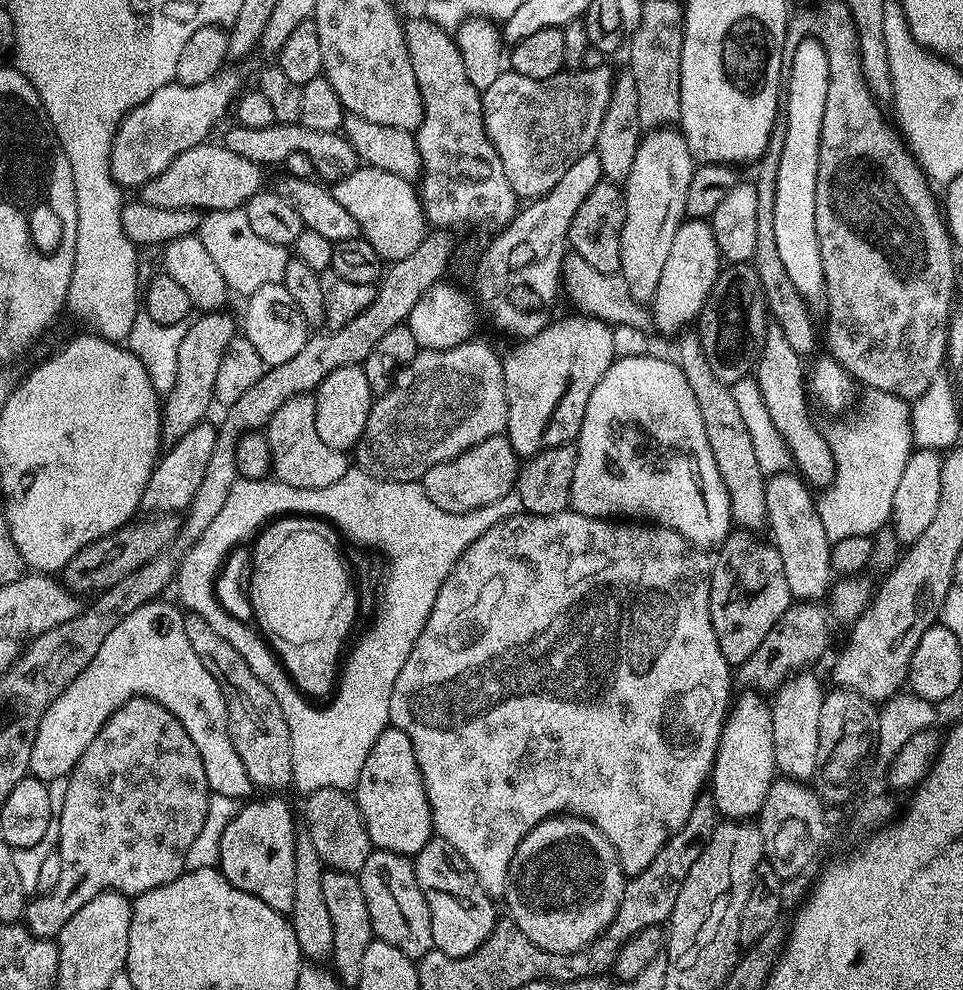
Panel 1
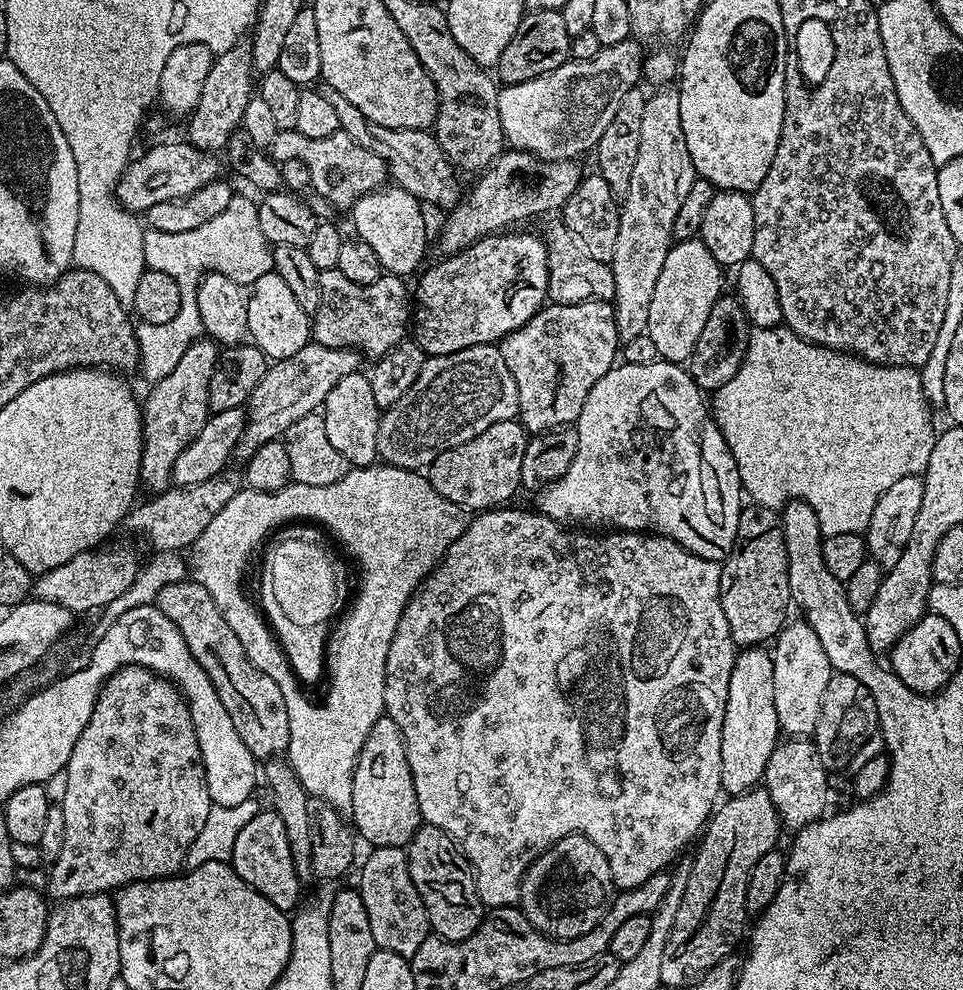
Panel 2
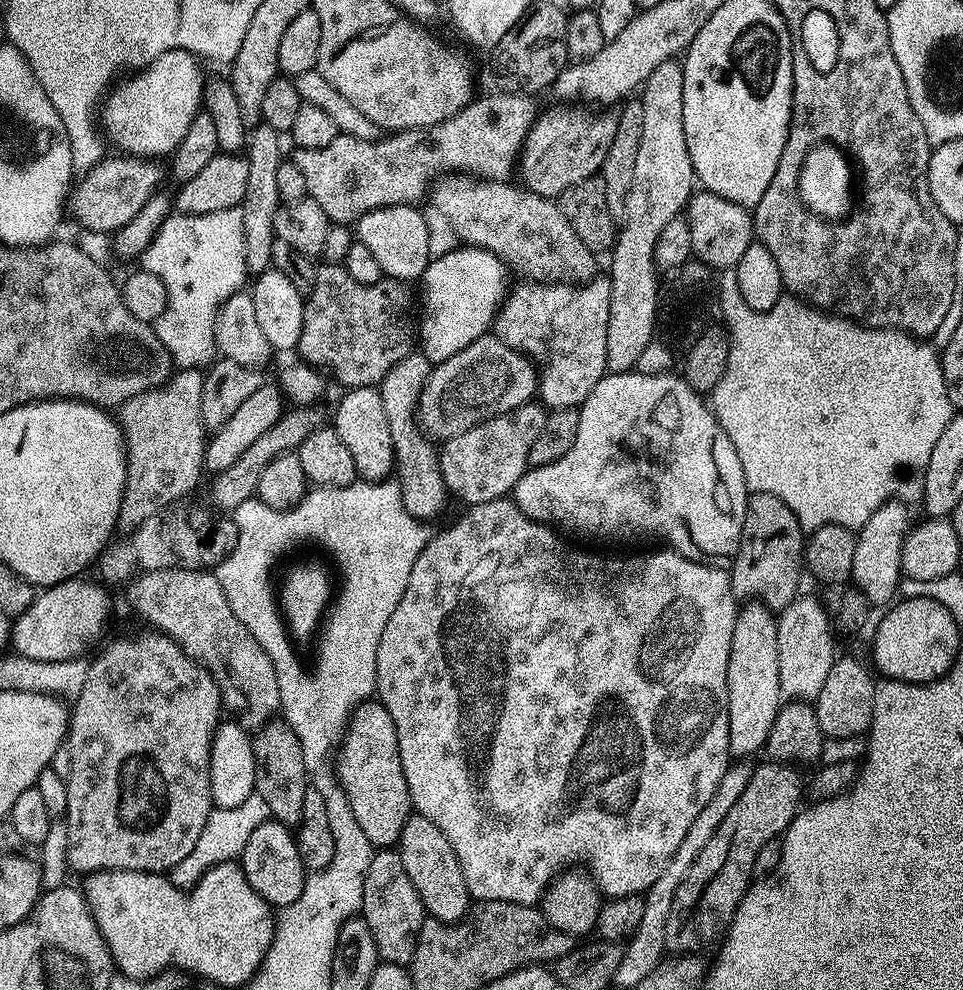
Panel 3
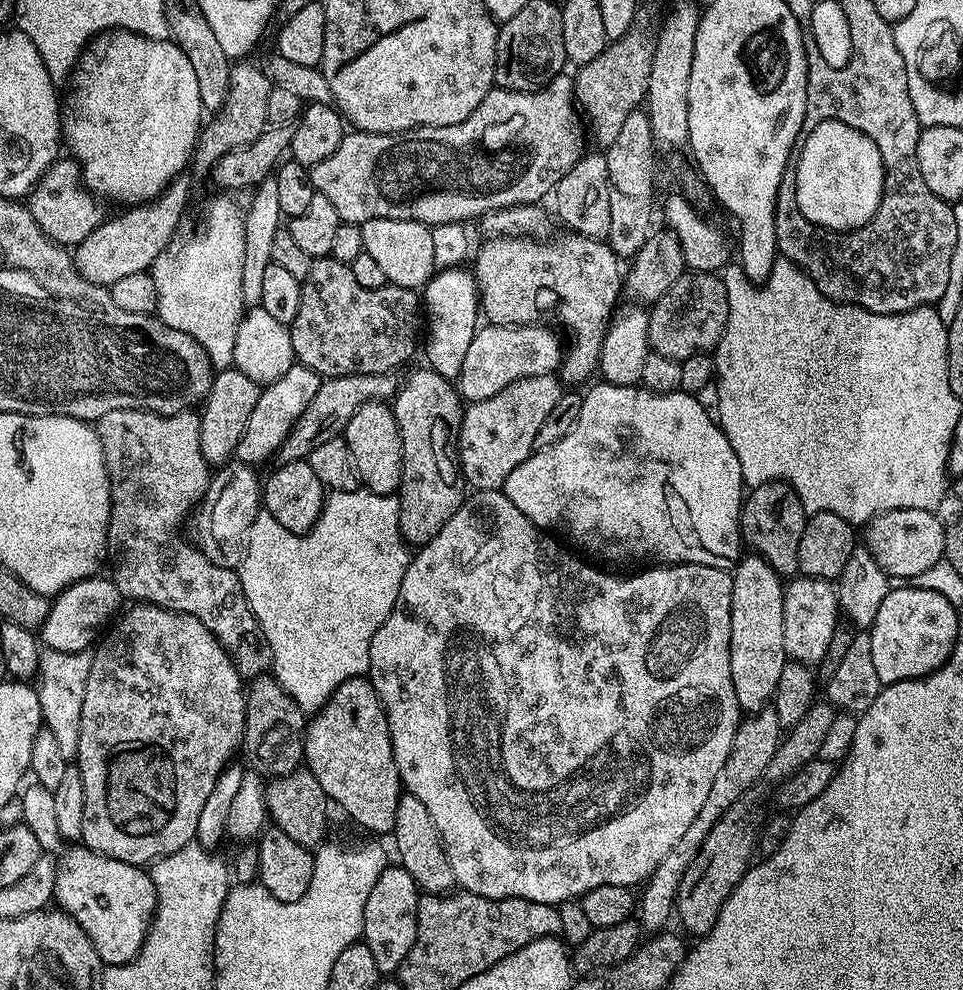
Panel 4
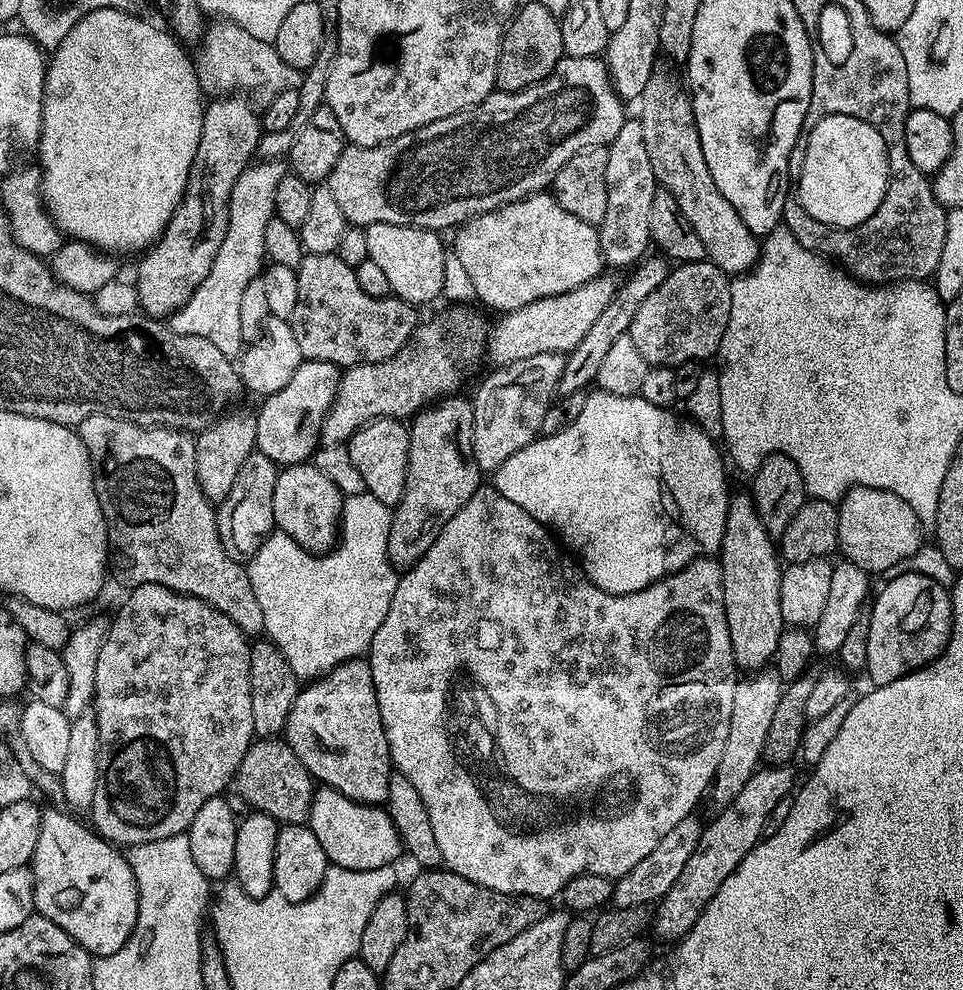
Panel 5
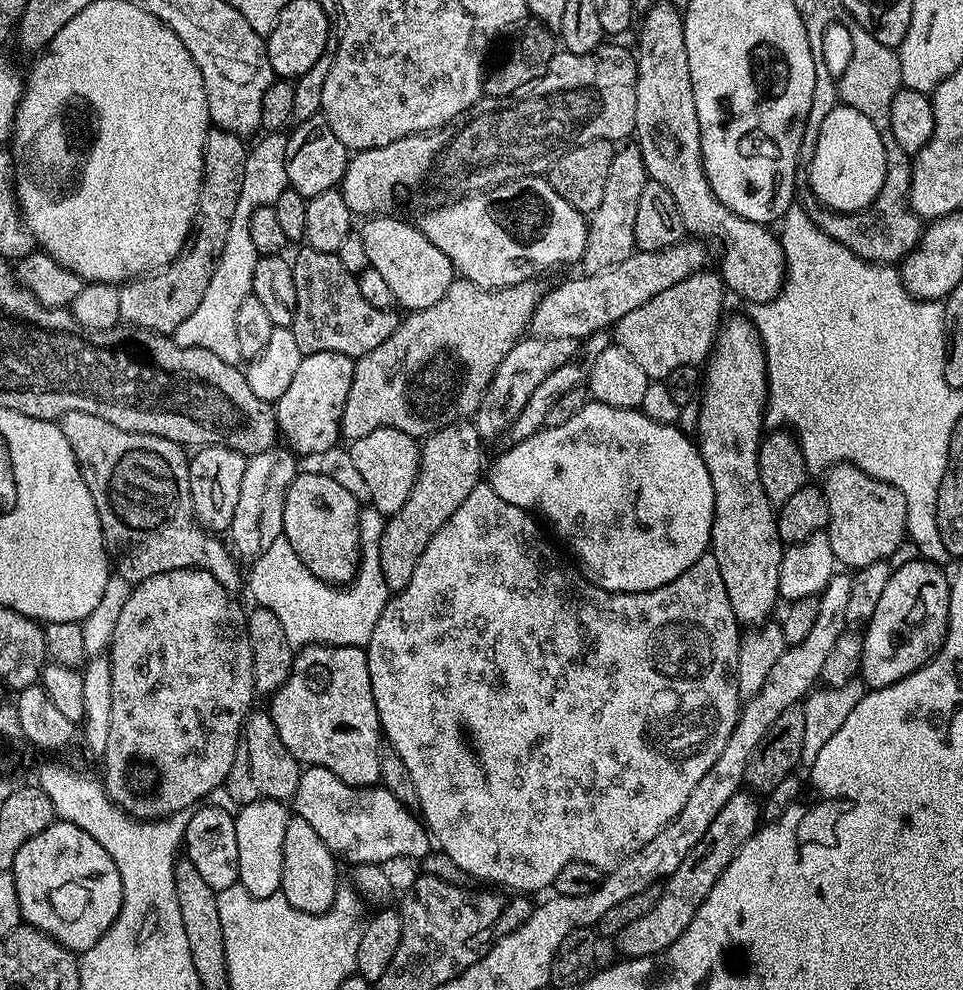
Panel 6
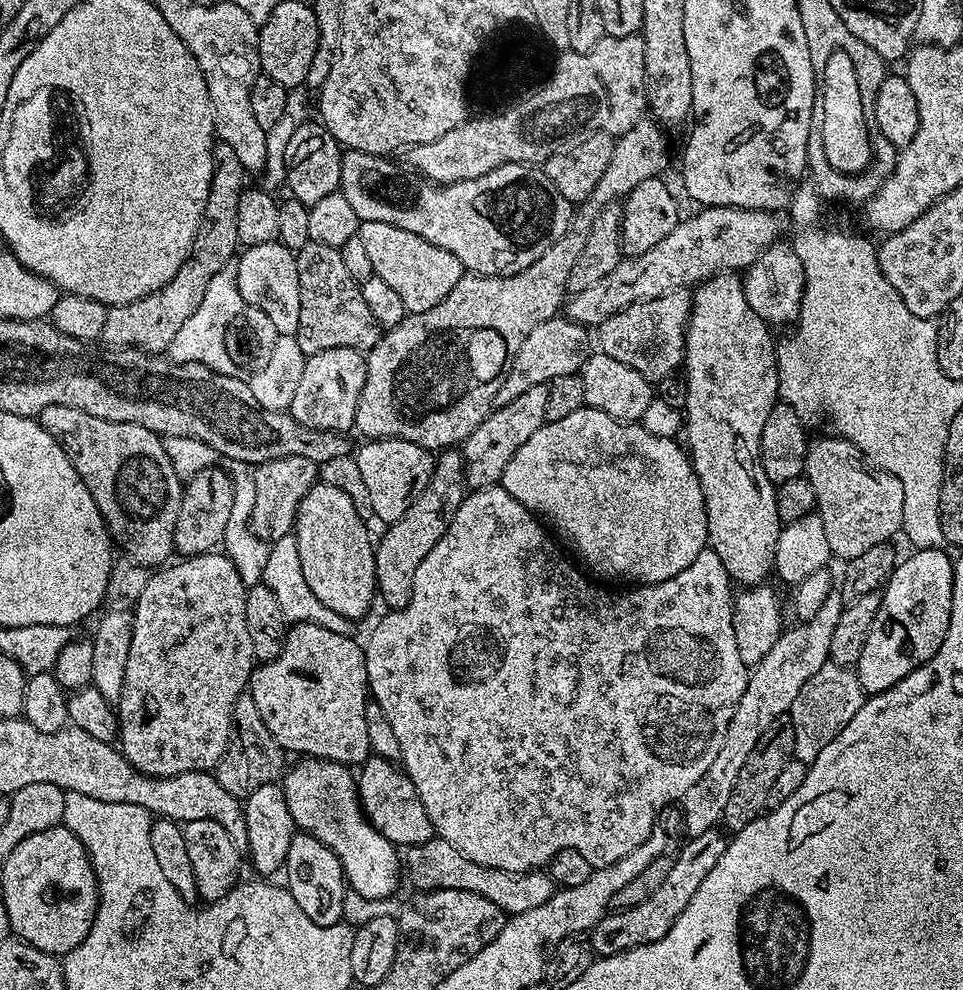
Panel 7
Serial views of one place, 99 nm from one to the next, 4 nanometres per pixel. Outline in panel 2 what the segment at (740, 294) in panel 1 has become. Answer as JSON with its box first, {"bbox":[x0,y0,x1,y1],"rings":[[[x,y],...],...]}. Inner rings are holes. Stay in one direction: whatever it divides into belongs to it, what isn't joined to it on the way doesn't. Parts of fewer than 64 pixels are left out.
{"bbox":[686,294,750,394],"rings":[[[721,294],[714,302],[714,310],[710,310],[710,318],[706,318],[706,326],[702,329],[694,350],[687,357],[686,371],[691,383],[708,394],[726,386],[726,382],[730,382],[730,378],[738,374],[738,366],[742,366],[748,349],[749,331],[750,325],[739,300],[735,295]]]}

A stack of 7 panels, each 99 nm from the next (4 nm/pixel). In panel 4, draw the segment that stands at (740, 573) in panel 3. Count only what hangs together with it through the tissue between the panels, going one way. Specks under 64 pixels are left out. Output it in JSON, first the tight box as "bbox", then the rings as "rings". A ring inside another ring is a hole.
{"bbox":[740,480,806,578],"rings":[[[770,480],[759,484],[743,497],[740,506],[740,535],[743,543],[748,544],[753,553],[773,568],[781,578],[792,578],[798,572],[798,542],[806,513],[796,491],[783,480]]]}

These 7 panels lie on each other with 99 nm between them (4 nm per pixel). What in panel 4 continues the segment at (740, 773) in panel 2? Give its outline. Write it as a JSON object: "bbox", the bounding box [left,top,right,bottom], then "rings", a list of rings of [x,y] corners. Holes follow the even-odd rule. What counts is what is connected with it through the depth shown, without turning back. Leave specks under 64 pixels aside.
{"bbox":[730,554,786,713],"rings":[[[755,554],[741,555],[732,577],[730,594],[730,674],[741,713],[760,711],[775,697],[786,663],[782,638],[782,578]]]}

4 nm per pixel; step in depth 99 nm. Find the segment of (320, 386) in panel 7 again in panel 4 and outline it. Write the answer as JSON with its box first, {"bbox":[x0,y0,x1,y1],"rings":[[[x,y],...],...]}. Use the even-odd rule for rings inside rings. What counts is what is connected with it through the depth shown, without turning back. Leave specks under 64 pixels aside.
{"bbox":[235,362,322,466],"rings":[[[295,362],[277,381],[263,385],[258,403],[254,405],[254,410],[250,410],[246,430],[242,430],[242,438],[238,438],[235,459],[244,466],[260,466],[263,460],[271,461],[284,439],[292,433],[302,410],[306,410],[306,406],[310,406],[314,399],[314,394],[318,394],[321,383],[322,378],[318,373]]]}

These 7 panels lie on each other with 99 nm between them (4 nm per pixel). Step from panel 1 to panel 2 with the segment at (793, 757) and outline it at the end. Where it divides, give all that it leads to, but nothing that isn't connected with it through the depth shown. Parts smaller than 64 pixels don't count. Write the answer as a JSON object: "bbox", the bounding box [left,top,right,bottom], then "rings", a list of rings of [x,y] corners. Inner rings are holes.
{"bbox":[771,618,833,738],"rings":[[[796,618],[796,621],[785,623],[784,627],[780,629],[778,635],[774,637],[774,645],[771,649],[772,661],[774,662],[774,714],[778,714],[778,726],[781,733],[788,738],[808,738],[815,733],[818,726],[818,714],[822,710],[822,694],[826,694],[826,686],[833,676],[832,667],[830,666],[830,658],[826,658],[826,650],[822,650],[822,642],[818,638],[818,634],[814,634],[814,630],[802,618]]]}

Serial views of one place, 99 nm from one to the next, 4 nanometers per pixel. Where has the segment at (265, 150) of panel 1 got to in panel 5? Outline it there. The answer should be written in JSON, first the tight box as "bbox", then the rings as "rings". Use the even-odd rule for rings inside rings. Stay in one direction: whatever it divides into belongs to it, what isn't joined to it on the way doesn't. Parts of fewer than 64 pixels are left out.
{"bbox":[326,56,626,230],"rings":[[[563,56],[554,66],[554,70],[542,81],[529,88],[524,88],[521,92],[502,92],[494,90],[478,106],[466,109],[465,112],[454,114],[450,118],[442,118],[433,124],[422,126],[410,134],[402,134],[385,144],[360,148],[357,144],[348,144],[342,150],[338,162],[334,162],[334,170],[328,175],[326,186],[330,194],[334,194],[334,199],[338,201],[338,207],[342,214],[352,226],[367,226],[369,224],[401,224],[402,226],[414,226],[415,228],[431,228],[433,230],[455,229],[457,226],[466,223],[471,216],[480,216],[483,212],[489,212],[495,208],[501,208],[503,204],[509,204],[515,200],[524,200],[528,196],[533,196],[536,192],[543,192],[551,185],[552,179],[556,177],[556,172],[587,148],[602,148],[612,143],[614,134],[622,130],[626,119],[625,101],[620,99],[620,95],[612,89],[612,79],[608,77],[608,68],[604,65],[603,59],[591,56],[590,58],[574,58],[573,56]]]}

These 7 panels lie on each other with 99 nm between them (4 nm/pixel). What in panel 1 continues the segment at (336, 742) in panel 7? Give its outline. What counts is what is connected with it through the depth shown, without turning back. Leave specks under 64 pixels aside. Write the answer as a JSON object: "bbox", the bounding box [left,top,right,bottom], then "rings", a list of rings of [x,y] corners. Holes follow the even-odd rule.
{"bbox":[354,726,433,858],"rings":[[[389,726],[382,734],[378,734],[378,742],[374,742],[374,746],[370,746],[370,754],[366,754],[366,766],[362,766],[362,774],[356,783],[354,795],[366,830],[370,834],[373,849],[414,858],[422,850],[422,846],[426,846],[426,842],[433,839],[432,811],[426,798],[418,758],[414,754],[410,738],[402,730]]]}

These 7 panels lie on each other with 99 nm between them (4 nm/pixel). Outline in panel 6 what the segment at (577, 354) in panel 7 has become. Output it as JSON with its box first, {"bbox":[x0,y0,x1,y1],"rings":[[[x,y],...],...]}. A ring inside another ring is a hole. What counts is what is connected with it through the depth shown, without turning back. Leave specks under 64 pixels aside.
{"bbox":[474,335,577,442],"rings":[[[531,335],[521,338],[516,345],[502,358],[502,366],[494,374],[490,386],[484,391],[480,409],[476,411],[474,423],[481,441],[488,442],[495,438],[503,437],[508,427],[522,414],[522,408],[530,399],[530,394],[550,378],[550,374],[561,371],[566,362],[574,359],[577,341],[570,338],[542,338]]]}

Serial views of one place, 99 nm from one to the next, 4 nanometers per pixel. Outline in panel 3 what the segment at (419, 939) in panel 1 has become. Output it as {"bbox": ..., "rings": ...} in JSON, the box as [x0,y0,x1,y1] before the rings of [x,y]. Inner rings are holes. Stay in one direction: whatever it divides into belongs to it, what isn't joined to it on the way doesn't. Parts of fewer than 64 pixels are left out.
{"bbox":[362,851,426,965],"rings":[[[373,851],[362,890],[362,918],[370,926],[370,934],[374,934],[376,949],[383,963],[411,965],[426,913],[422,898],[418,898],[418,890],[414,890],[414,882],[410,882],[410,874],[406,874],[406,866],[402,866],[399,851]]]}

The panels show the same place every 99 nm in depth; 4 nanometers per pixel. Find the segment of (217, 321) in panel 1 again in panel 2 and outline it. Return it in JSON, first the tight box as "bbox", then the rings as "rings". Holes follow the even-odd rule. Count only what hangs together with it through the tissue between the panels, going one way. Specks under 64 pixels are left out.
{"bbox":[140,338,218,494],"rings":[[[209,338],[195,340],[190,346],[190,350],[186,350],[186,354],[182,354],[178,366],[174,366],[174,370],[170,370],[170,374],[166,374],[166,378],[155,381],[149,387],[152,389],[149,390],[148,397],[143,397],[144,445],[140,459],[140,482],[145,489],[149,488],[149,493],[159,494],[168,491],[172,484],[174,462],[178,462],[178,454],[182,454],[182,450],[186,450],[186,446],[190,446],[190,442],[196,437],[198,430],[202,430],[202,426],[206,426],[210,415],[208,407],[210,374],[214,374],[217,355],[218,344],[216,341]]]}

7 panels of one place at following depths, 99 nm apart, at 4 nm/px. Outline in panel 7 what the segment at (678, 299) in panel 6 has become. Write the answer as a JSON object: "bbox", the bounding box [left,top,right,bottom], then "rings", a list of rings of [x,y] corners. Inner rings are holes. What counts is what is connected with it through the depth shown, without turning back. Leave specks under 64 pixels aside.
{"bbox":[598,288,694,382],"rings":[[[677,288],[653,300],[631,304],[626,310],[606,318],[598,326],[599,351],[626,362],[646,379],[658,382],[673,375],[684,363],[686,337],[694,309],[694,296],[688,288]],[[691,293],[691,294],[690,294]]]}

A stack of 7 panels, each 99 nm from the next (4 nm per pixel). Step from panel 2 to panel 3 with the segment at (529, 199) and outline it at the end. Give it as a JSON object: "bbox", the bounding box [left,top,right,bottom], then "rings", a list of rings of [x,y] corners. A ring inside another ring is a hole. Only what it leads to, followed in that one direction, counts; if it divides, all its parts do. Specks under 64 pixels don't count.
{"bbox":[518,106,618,198],"rings":[[[564,106],[561,112],[548,112],[535,117],[518,157],[519,183],[539,196],[558,198],[570,186],[578,186],[586,178],[597,175],[610,154],[618,115],[595,116],[584,106]]]}

